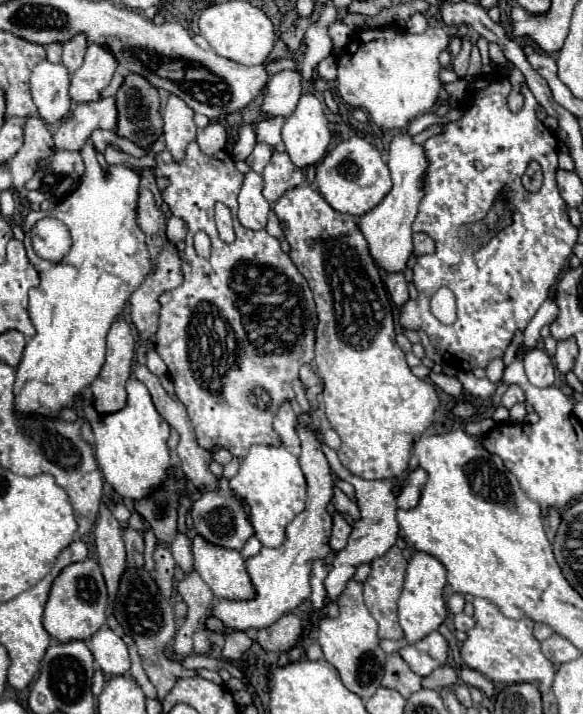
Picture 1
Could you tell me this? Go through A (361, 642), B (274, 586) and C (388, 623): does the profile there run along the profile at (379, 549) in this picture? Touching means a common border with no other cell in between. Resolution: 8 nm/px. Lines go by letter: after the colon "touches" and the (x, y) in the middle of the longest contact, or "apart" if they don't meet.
A: touches (336, 603)
B: touches (327, 460)
C: touches (383, 553)

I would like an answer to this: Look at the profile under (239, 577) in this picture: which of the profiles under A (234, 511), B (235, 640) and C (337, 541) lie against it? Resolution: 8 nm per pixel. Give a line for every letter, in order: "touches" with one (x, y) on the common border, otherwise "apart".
A: touches (216, 544)
B: apart
C: apart

